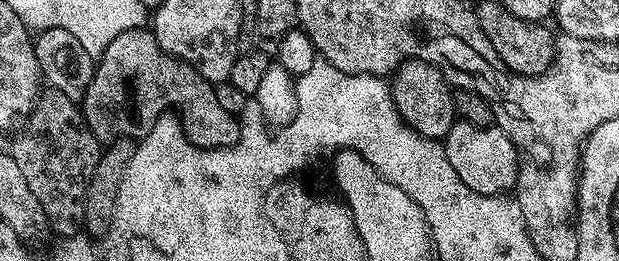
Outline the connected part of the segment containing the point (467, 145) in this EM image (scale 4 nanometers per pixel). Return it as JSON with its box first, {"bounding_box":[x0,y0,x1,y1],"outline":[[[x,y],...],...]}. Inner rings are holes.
{"bounding_box":[443,119,519,197],"outline":[[[457,119],[454,120],[451,131],[443,138],[443,144],[449,165],[471,191],[496,197],[508,194],[516,186],[519,174],[519,150],[501,129],[475,127],[471,123]]]}

